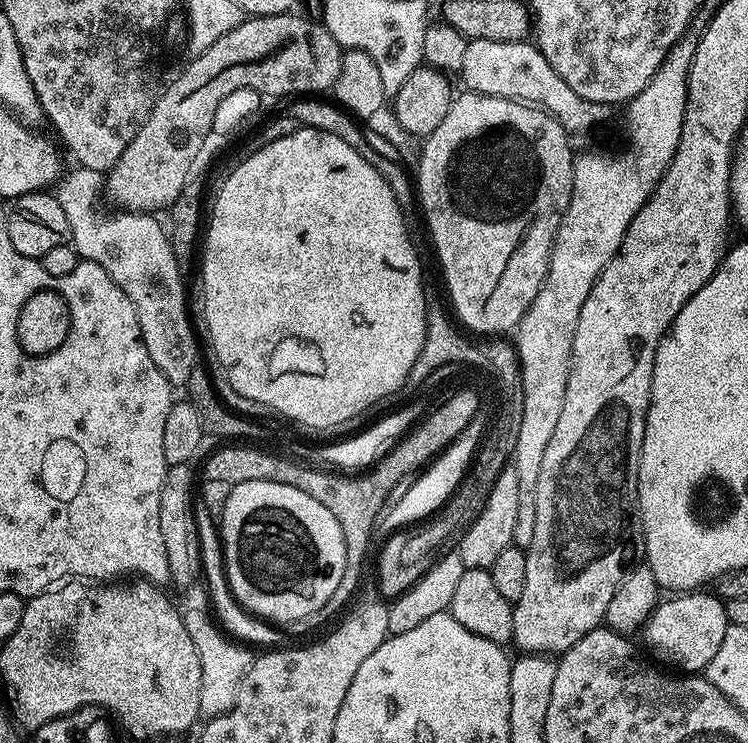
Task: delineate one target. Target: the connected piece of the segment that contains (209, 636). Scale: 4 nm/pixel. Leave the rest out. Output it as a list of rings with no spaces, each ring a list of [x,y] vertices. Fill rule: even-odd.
[[[203,605],[192,606],[183,611],[183,625],[190,635],[194,648],[198,651],[199,661],[202,667],[202,689],[199,694],[200,712],[203,717],[211,718],[228,712],[237,694],[242,677],[252,665],[253,651],[230,639],[211,618],[209,609]]]

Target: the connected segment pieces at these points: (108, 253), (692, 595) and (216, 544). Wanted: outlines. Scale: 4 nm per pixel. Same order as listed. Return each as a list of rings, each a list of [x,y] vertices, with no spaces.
[[[75,167],[74,171],[68,171],[57,181],[54,195],[59,206],[65,211],[66,222],[70,225],[70,242],[83,261],[93,261],[102,266],[115,284],[122,290],[135,312],[189,312],[188,290],[182,280],[180,261],[173,253],[171,239],[156,216],[146,212],[125,212],[118,210],[114,215],[105,215],[99,208],[100,196],[102,200],[105,175],[89,168]]]
[[[693,590],[668,599],[672,600],[664,598],[657,603],[642,627],[644,644],[652,651],[651,659],[661,660],[656,662],[680,674],[703,673],[722,647],[722,638],[726,638],[730,621],[725,601],[708,590]]]
[[[195,497],[192,501],[192,509],[195,512],[195,524],[198,526],[199,542],[200,542],[200,561],[201,571],[204,577],[204,583],[210,594],[210,608],[219,624],[219,627],[233,639],[241,643],[255,646],[258,644],[260,648],[272,648],[283,643],[281,629],[275,625],[255,617],[252,613],[245,611],[243,607],[234,599],[232,591],[229,589],[228,578],[224,572],[224,553],[223,544],[220,543],[219,529],[212,517],[210,510],[206,507],[204,499]]]

